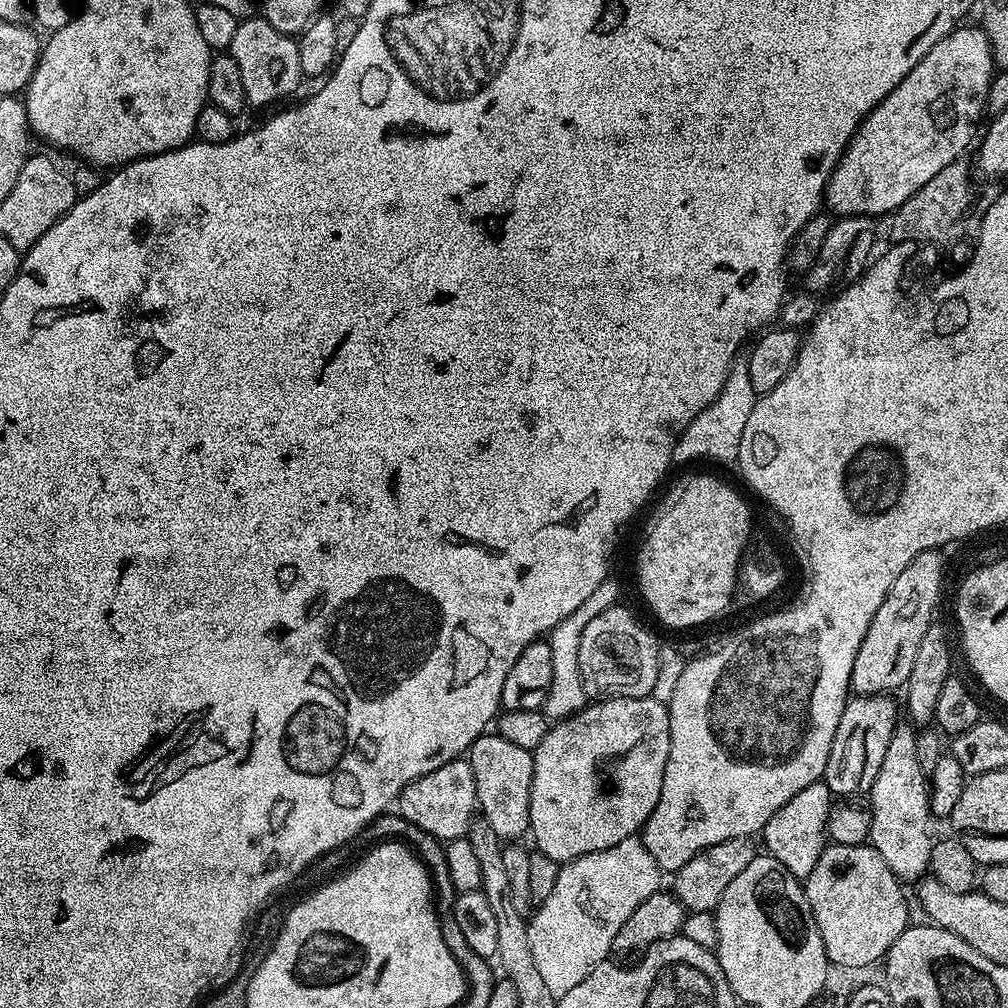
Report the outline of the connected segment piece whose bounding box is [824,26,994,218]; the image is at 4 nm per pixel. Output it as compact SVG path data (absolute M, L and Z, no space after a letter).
M957 26L949 36L942 38L942 42L933 46L922 62L918 62L918 66L914 66L914 70L910 70L910 74L906 74L906 78L902 78L902 82L898 82L887 98L878 102L878 106L874 106L872 113L861 122L860 129L852 135L852 141L828 179L828 187L824 189L829 213L837 212L835 215L840 218L887 217L900 208L910 194L922 190L922 186L926 186L938 170L946 170L946 166L965 155L964 151L976 132L976 123L986 112L994 63L992 47L983 27L964 27Z

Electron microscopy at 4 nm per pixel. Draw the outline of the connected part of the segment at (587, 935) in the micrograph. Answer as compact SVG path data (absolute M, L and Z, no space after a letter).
M639 835L622 838L618 846L610 846L606 850L598 850L594 854L586 854L561 863L559 868L560 873L557 874L548 897L541 904L539 901L538 907L527 921L534 966L538 966L550 994L556 997L567 994L574 986L578 986L582 978L592 976L595 968L608 955L613 955L615 938L622 926L625 926L630 914L634 914L634 910L638 910L638 906L642 906L646 898L650 898L662 888L662 873L658 862L650 858L650 850L646 850Z

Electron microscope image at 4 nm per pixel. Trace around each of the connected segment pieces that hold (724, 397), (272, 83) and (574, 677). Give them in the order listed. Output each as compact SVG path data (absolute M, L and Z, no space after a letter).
M737 355L728 369L722 390L706 410L702 410L686 426L686 430L678 438L672 451L673 461L677 465L688 464L691 460L732 460L735 461L740 454L742 430L746 430L746 422L750 418L750 410L754 410L758 393L750 383L748 373L747 355Z
M253 14L241 19L226 52L234 58L234 62L238 62L242 86L246 86L246 98L251 107L264 108L294 95L300 88L300 80L305 79L296 40L287 32L274 30L263 15Z
M609 578L598 586L598 590L593 590L586 597L586 602L582 606L576 607L574 614L566 614L558 626L554 626L550 635L547 637L550 646L550 654L554 657L554 678L548 687L548 696L544 699L542 709L544 716L550 722L564 720L567 716L573 716L576 712L581 712L589 703L590 697L588 691L584 688L582 682L582 670L578 662L578 642L582 642L582 630L590 626L590 621L598 618L602 610L617 607L620 596L620 584L615 578Z

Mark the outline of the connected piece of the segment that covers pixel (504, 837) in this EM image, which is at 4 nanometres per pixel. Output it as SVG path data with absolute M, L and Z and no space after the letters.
M485 734L480 736L468 749L466 758L474 770L474 786L476 787L476 802L483 819L490 822L490 830L498 834L501 841L516 842L521 839L520 835L529 831L528 819L530 818L530 786L534 778L534 762L532 752L522 749L513 742L499 734Z

